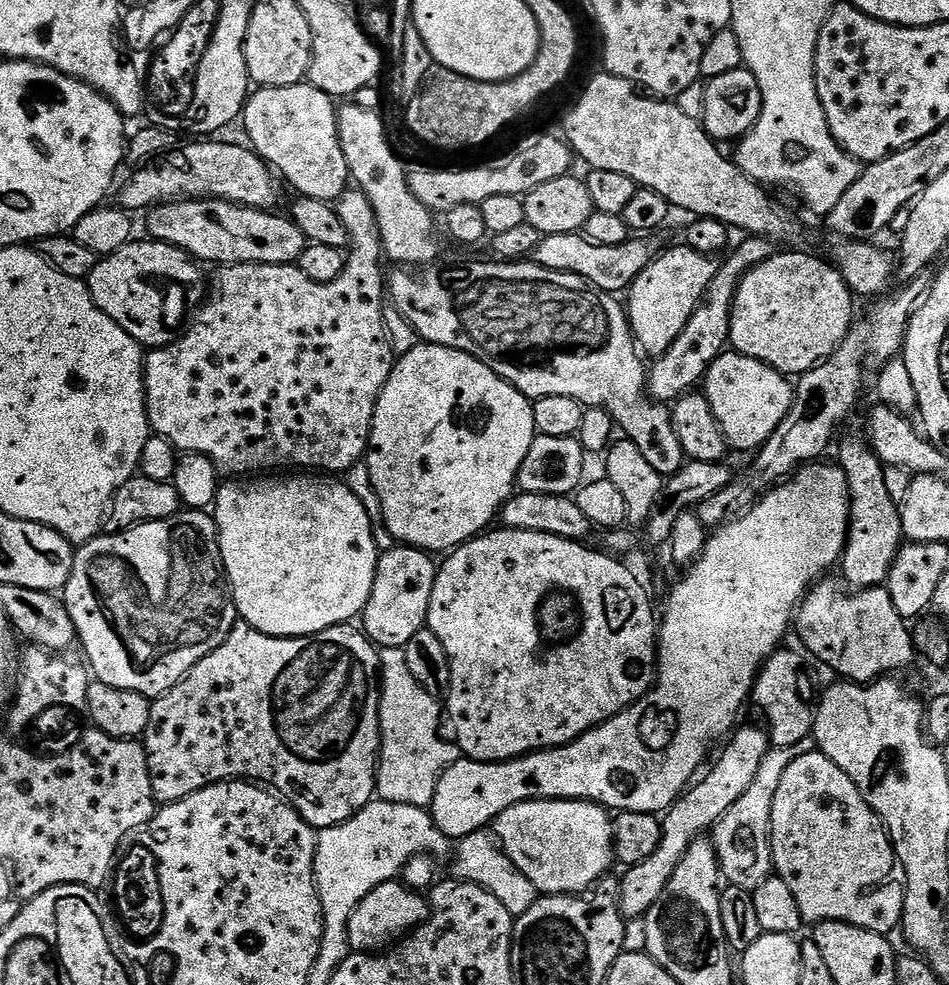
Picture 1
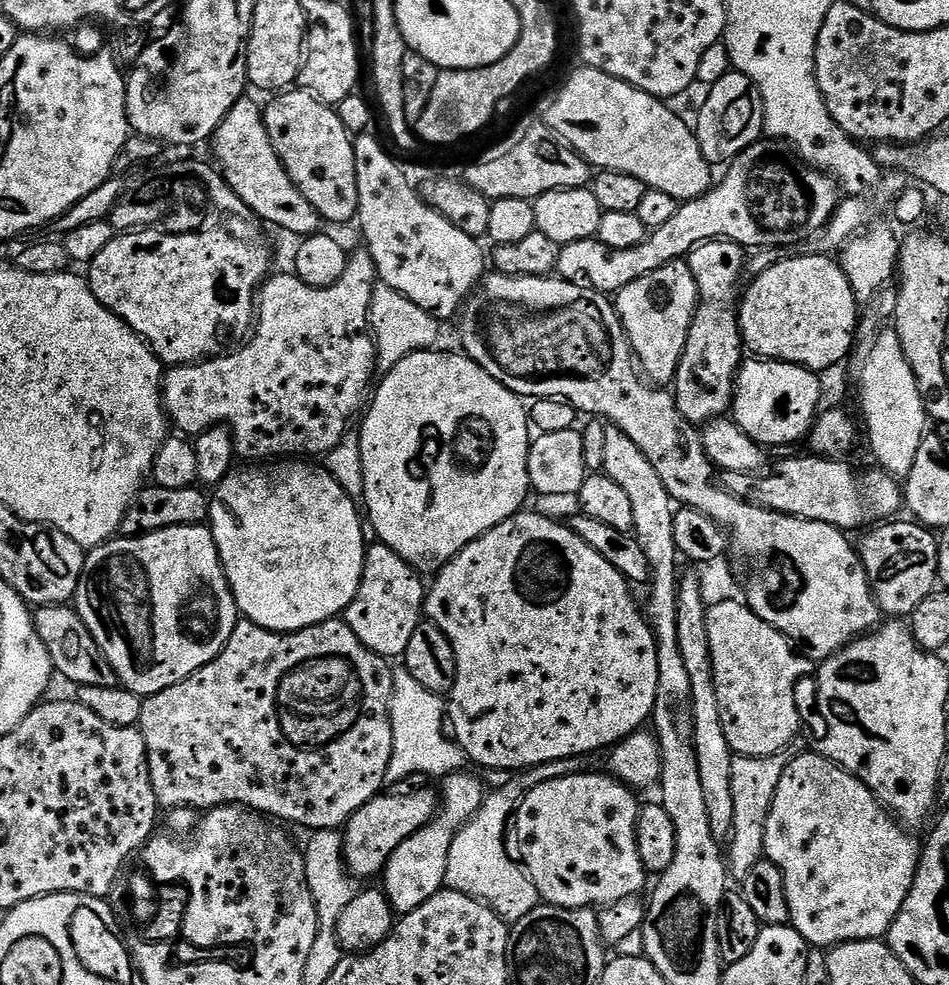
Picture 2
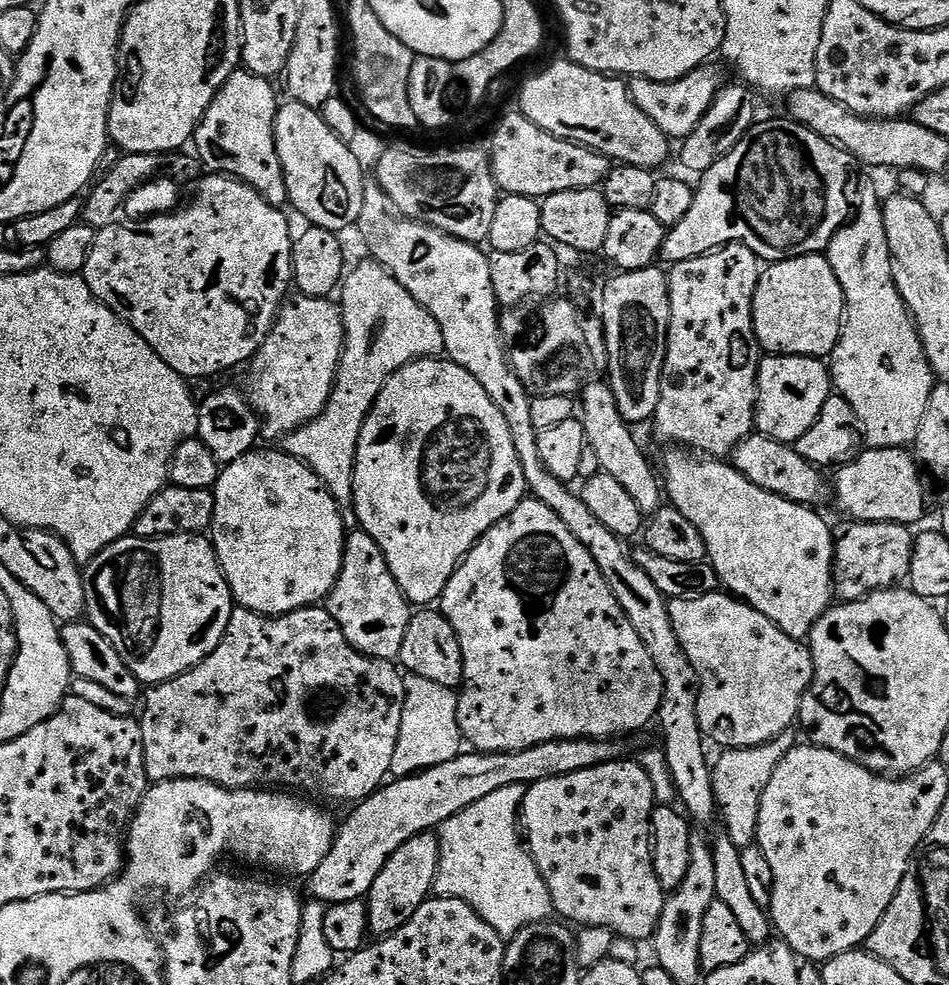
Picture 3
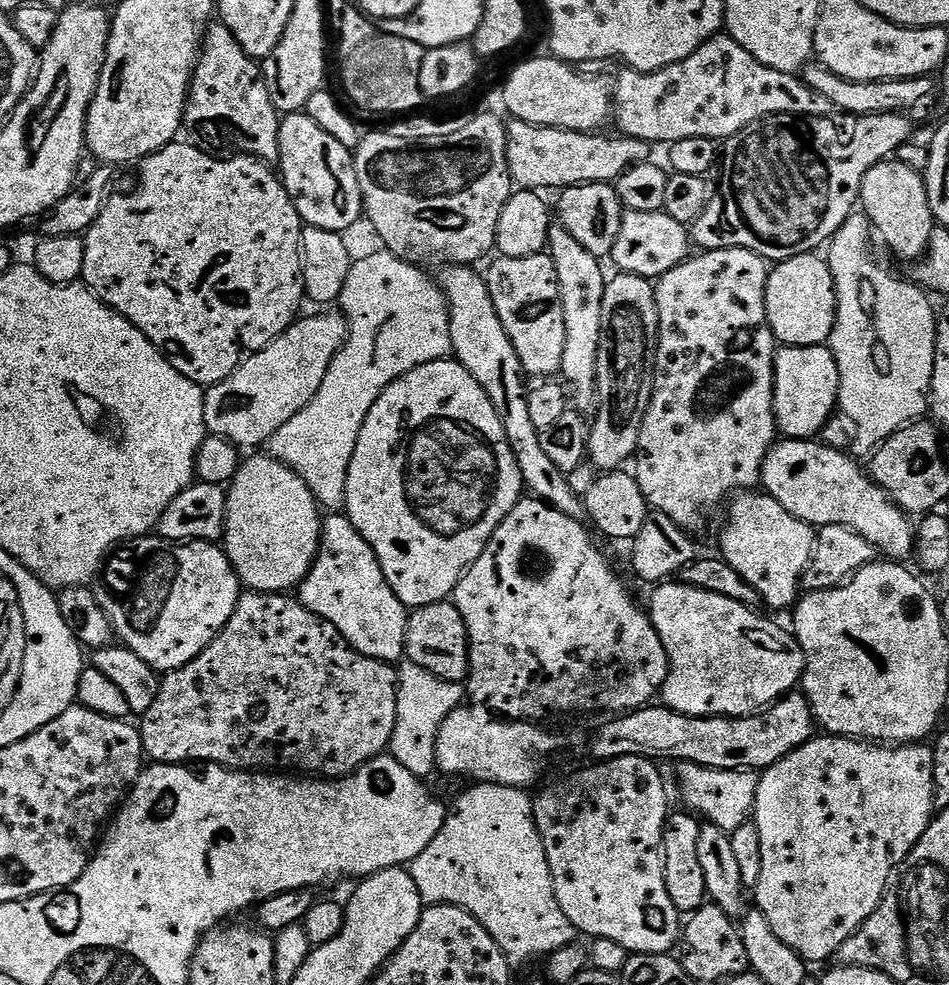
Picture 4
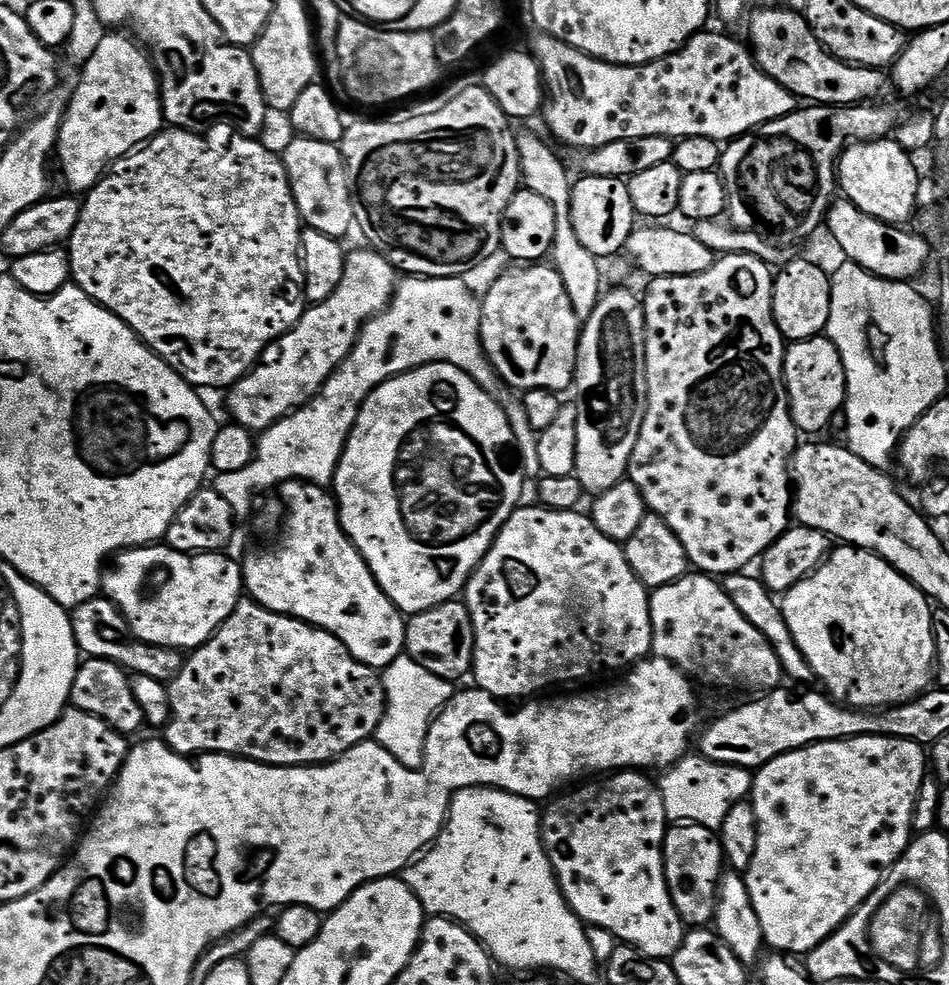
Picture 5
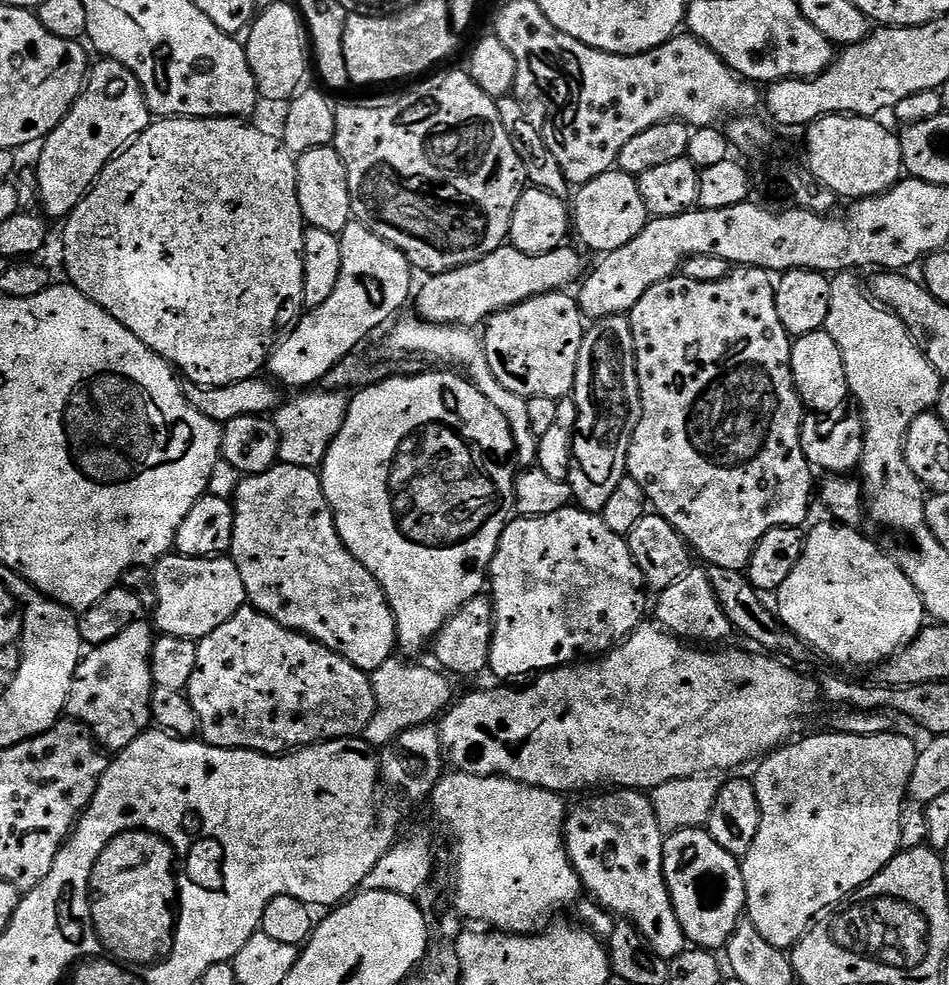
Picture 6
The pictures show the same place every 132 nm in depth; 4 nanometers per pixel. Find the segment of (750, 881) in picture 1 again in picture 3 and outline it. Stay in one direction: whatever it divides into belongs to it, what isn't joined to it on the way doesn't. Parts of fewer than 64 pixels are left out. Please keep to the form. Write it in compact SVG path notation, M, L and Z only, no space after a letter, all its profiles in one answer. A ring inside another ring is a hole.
M789 730L778 734L765 744L759 744L753 748L730 748L721 751L720 757L715 757L712 764L712 781L714 782L714 794L716 795L716 807L719 817L723 820L726 833L734 843L743 850L756 844L756 831L758 830L758 810L762 802L762 794L774 778L774 770L786 754L790 754L792 748L797 747L795 731Z

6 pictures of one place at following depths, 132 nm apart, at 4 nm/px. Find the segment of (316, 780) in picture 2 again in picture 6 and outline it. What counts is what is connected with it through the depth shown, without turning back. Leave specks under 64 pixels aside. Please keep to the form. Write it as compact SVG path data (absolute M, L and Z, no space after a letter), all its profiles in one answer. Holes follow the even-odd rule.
M251 606L240 608L234 618L202 637L196 649L198 666L194 666L186 695L194 706L203 743L214 748L245 748L263 752L265 756L279 756L322 740L356 738L363 733L376 709L369 673L312 637L274 622L274 618Z

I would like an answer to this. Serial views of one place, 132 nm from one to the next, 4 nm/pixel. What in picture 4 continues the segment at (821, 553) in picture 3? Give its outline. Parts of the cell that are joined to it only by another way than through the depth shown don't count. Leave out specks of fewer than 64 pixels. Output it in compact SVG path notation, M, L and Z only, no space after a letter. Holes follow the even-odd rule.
M756 490L737 495L728 506L728 525L720 532L719 555L727 564L734 566L734 570L738 570L738 574L742 574L742 578L746 578L750 586L754 586L761 601L765 600L772 608L791 609L801 595L804 571L812 557L812 549L816 546L813 525L794 518L794 514L790 514L790 510L782 507L773 496Z

